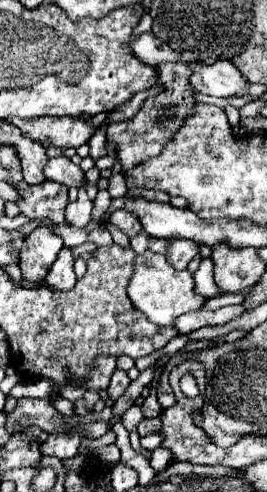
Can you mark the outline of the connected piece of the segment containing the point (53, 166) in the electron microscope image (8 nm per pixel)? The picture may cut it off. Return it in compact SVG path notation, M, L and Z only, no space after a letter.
M67 157L49 159L49 163L45 167L45 177L49 181L57 181L57 183L63 183L67 187L77 187L77 189L87 183L83 169L79 165L73 165L71 159L67 159Z

